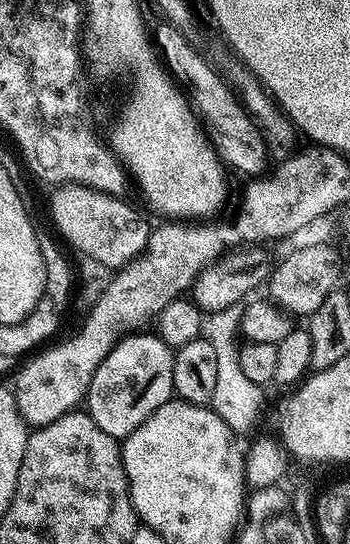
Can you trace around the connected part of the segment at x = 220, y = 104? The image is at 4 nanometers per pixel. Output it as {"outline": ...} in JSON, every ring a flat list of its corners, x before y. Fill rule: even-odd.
{"outline":[[163,22,160,25,159,29,154,29,154,43,168,71,176,81,188,80,191,83,189,99,199,119,203,121,203,127,206,128,207,135,211,138,211,145,219,153,219,159,228,169,236,168,237,171,244,172,247,178,262,177,268,171,267,148,269,149,269,144,263,132,255,124,254,118,247,114,242,102,239,101,239,97,236,96,226,79,220,73,218,76,199,57,198,50,191,45,188,37,177,31,171,24]]}

